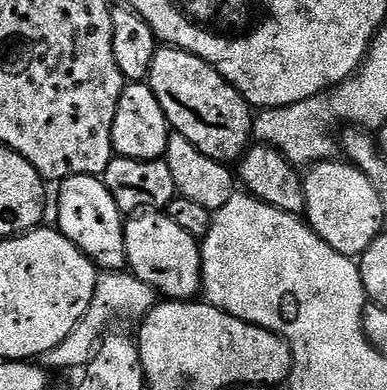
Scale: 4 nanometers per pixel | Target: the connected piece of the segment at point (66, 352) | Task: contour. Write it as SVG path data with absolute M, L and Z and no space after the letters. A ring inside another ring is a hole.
M107 270L99 273L96 280L96 292L92 292L92 304L88 304L88 312L76 324L76 328L56 348L44 352L40 362L47 371L74 370L85 368L92 360L100 339L111 329L117 318L135 318L141 320L156 305L156 291L144 280L126 270ZM110 326L110 327L109 327Z

